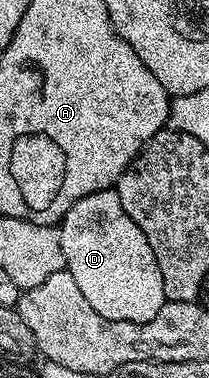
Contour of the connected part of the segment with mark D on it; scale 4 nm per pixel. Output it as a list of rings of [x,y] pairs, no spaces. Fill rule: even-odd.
[[[114,188],[80,198],[64,215],[58,231],[65,268],[101,317],[141,324],[159,313],[166,302],[161,271],[145,234],[125,213]]]

